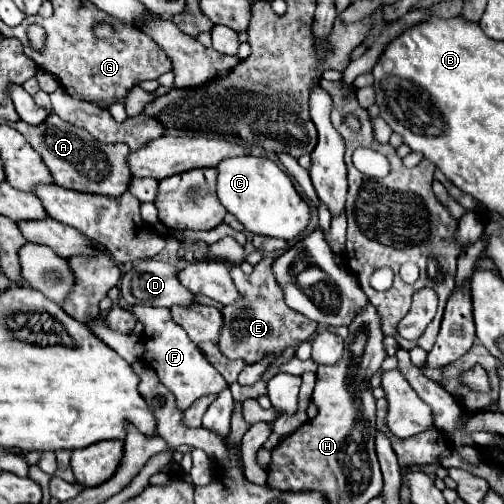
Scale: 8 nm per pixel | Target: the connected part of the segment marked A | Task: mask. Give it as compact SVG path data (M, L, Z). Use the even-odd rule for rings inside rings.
M55 112L49 114L47 122L41 122L39 126L27 126L27 122L23 120L17 120L11 126L25 136L25 140L31 144L35 152L41 154L55 184L79 192L105 194L105 196L119 196L127 190L131 174L125 164L125 158L129 154L129 146L125 142L101 144L99 140L91 138L87 130L63 122Z

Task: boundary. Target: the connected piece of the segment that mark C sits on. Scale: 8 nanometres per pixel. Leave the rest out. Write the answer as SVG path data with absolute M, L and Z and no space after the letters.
M265 156L225 158L217 166L217 196L249 232L291 240L309 222L309 206L297 194L291 178Z

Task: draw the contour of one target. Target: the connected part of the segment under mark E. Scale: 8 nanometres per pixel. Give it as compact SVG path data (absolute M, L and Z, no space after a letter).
M263 258L249 276L239 274L235 284L239 286L239 292L245 298L243 302L229 304L221 310L225 324L221 328L219 348L227 358L243 358L249 364L255 364L267 352L271 352L273 356L279 356L287 346L307 340L317 330L317 322L303 318L303 314L299 314L297 310L291 310L285 304L283 292L271 272L271 262L273 258Z

